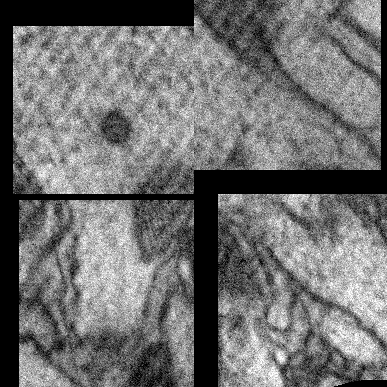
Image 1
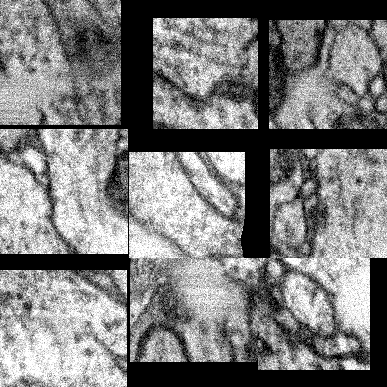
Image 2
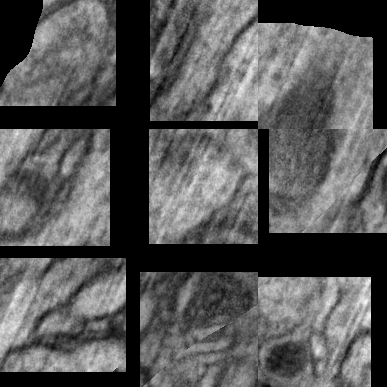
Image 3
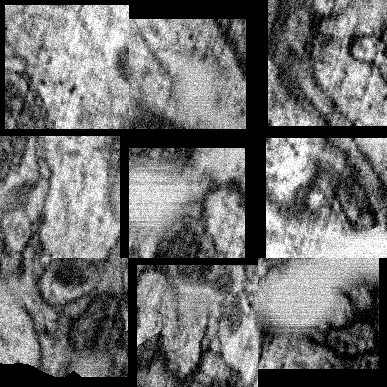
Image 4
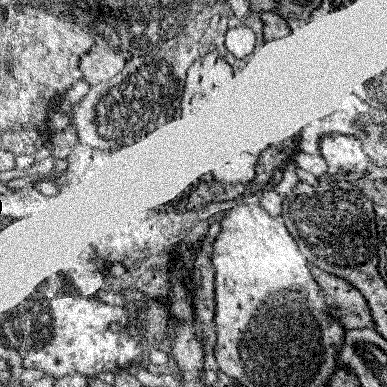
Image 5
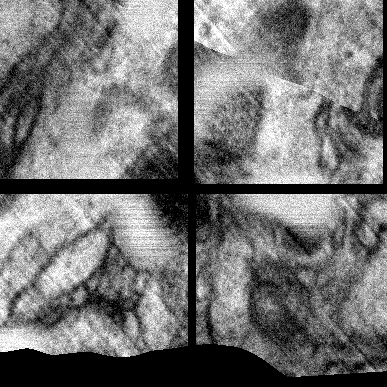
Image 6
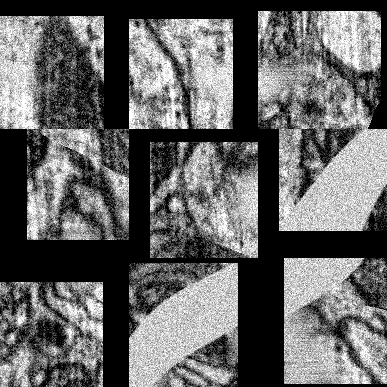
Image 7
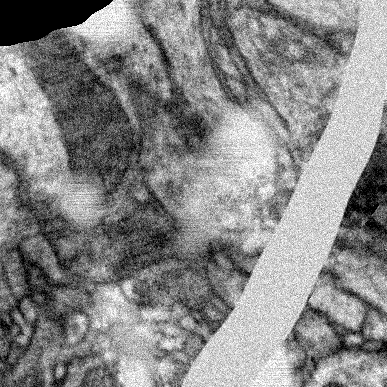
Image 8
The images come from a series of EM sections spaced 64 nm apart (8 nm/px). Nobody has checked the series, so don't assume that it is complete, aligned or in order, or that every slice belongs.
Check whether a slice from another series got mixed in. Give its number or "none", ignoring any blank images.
5

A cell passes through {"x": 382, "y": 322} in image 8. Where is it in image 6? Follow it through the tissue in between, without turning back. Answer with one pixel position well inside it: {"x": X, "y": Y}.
{"x": 29, "y": 307}

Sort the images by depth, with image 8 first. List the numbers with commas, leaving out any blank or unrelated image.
8, 7, 3, 6, 4, 1, 2

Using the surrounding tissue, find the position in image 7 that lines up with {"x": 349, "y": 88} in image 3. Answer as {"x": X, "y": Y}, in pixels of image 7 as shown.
{"x": 30, "y": 54}

